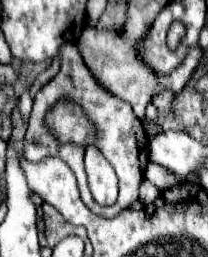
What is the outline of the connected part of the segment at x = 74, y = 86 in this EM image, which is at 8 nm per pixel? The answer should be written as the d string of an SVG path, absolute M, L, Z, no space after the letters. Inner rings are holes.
M64 42L64 46L60 48L60 72L46 86L42 86L38 90L38 94L34 96L34 106L32 106L32 112L30 112L30 122L28 122L28 132L26 132L26 158L28 160L44 160L46 158L44 154L60 156L70 166L70 170L78 178L78 188L80 188L82 202L98 216L112 218L112 216L120 214L124 208L128 208L132 202L138 200L138 184L144 178L144 170L148 166L148 140L146 140L146 132L142 128L142 122L134 116L132 106L128 102L114 98L110 92L106 92L94 80L94 76L84 66L84 60L82 60L78 48L72 42ZM60 96L74 98L96 124L96 130L98 130L96 146L98 146L98 150L102 150L102 154L113 166L118 182L120 182L118 200L112 206L100 206L90 196L90 188L88 188L88 182L86 182L86 172L84 172L84 146L60 144L48 132L48 128L44 128L44 114L56 104L56 100Z

